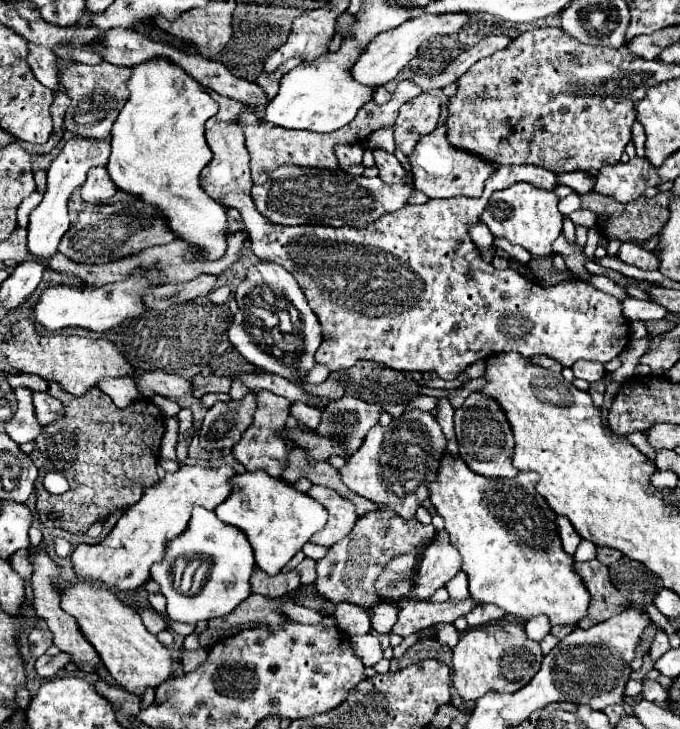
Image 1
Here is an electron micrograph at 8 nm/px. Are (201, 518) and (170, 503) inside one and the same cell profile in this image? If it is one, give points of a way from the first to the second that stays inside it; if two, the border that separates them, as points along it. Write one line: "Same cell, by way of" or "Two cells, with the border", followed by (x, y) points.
Two cells, with the border (162, 560), (167, 554), (167, 545), (170, 545), (170, 542), (175, 540), (187, 528), (192, 510), (197, 505), (214, 511)

